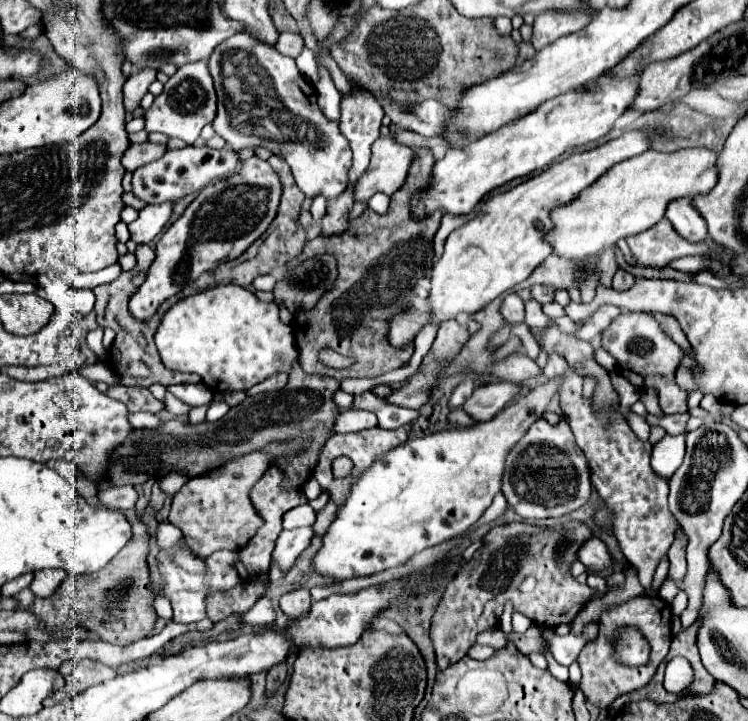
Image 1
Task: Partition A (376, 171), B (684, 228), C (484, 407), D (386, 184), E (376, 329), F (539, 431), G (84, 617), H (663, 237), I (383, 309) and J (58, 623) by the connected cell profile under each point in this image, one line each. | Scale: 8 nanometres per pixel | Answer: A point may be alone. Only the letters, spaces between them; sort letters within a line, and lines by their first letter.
A D
B
C
E I
F
G J
H

